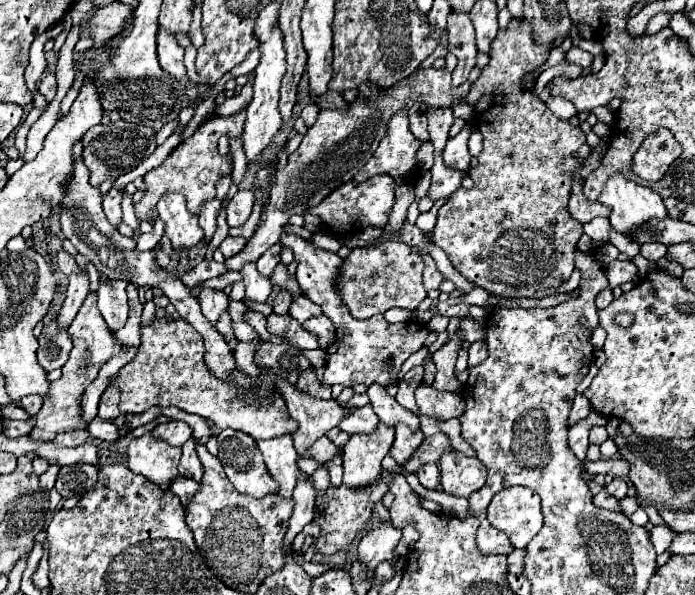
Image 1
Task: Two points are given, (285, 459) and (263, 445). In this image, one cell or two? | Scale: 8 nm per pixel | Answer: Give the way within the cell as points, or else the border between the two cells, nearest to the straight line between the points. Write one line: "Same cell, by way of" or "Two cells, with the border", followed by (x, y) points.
Same cell, by way of (277, 448)

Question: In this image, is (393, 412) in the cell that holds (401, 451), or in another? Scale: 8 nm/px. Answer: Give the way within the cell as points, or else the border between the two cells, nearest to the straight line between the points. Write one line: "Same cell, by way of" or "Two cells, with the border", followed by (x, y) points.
Two cells, with the border (395, 427), (399, 425), (400, 422), (403, 422), (405, 425), (408, 425), (412, 430), (416, 431), (417, 429), (419, 429)

